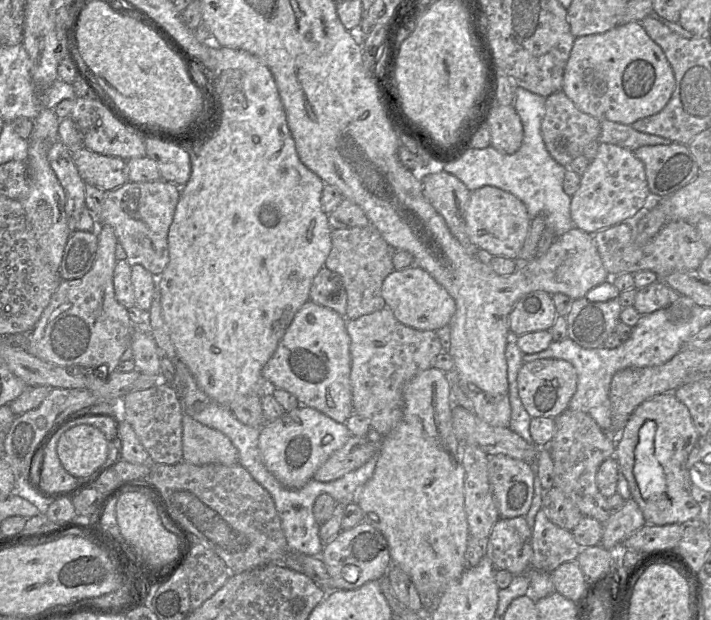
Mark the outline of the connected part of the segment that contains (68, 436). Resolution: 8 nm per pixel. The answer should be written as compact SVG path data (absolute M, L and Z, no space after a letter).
M91 424L74 426L60 436L57 455L71 475L87 477L105 464L109 456L108 436Z

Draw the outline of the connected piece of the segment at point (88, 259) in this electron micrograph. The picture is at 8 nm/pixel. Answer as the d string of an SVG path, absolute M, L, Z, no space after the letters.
M73 231L66 243L59 268L62 280L71 280L85 275L93 265L97 247L97 232Z

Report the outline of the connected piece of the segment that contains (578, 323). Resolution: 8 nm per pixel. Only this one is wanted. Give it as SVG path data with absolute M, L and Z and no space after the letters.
M611 279L590 290L584 298L573 300L567 316L567 336L578 345L588 348L604 348L606 339L614 332L620 321L622 307L620 292L612 284Z

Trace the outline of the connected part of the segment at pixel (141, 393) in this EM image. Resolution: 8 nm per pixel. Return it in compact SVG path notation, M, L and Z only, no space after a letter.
M170 384L127 392L121 398L119 410L122 418L132 426L153 463L173 465L183 460L181 401Z

